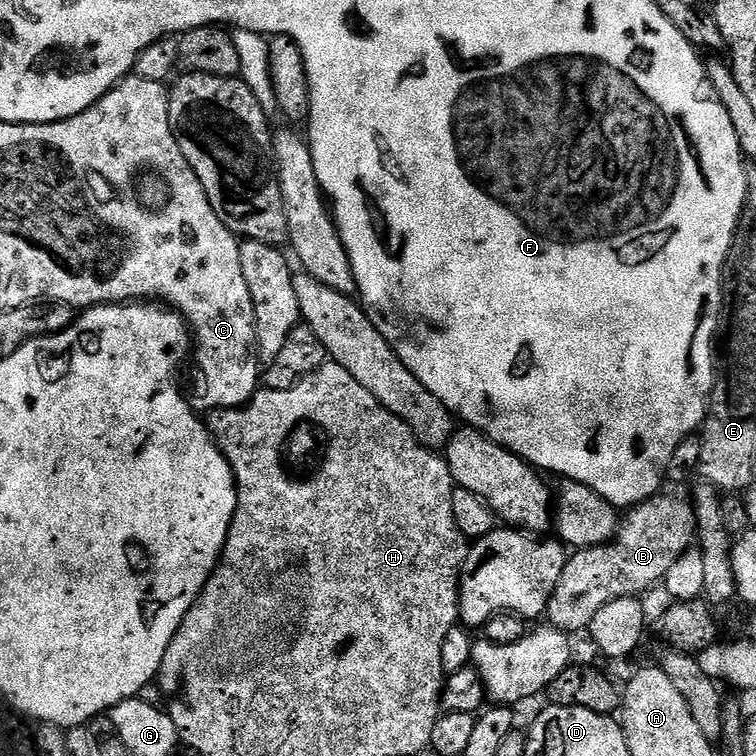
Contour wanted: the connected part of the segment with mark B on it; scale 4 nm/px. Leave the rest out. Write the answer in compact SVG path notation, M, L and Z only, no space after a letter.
M657 494L644 500L623 513L616 529L616 535L607 544L599 544L593 548L581 548L573 551L562 570L562 578L558 578L558 586L554 586L554 594L548 598L546 620L549 625L569 634L583 633L590 626L594 614L606 606L606 602L614 602L623 596L639 597L640 592L661 583L664 575L682 558L682 554L697 543L696 515L687 499L675 500L672 496Z

